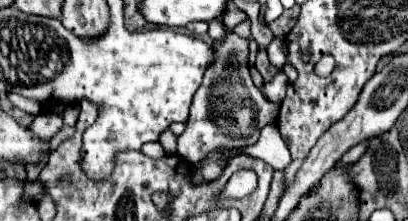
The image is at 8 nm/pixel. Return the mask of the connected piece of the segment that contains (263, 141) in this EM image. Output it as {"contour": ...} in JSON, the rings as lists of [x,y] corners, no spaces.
{"contour":[[[268,124],[266,128],[262,128],[262,134],[256,144],[240,146],[240,148],[220,148],[218,152],[210,152],[210,156],[206,156],[206,160],[224,160],[224,158],[228,160],[238,154],[256,156],[256,158],[264,160],[266,164],[270,164],[274,170],[284,170],[292,160],[288,146],[284,144],[284,140],[278,138],[276,124]]]}

